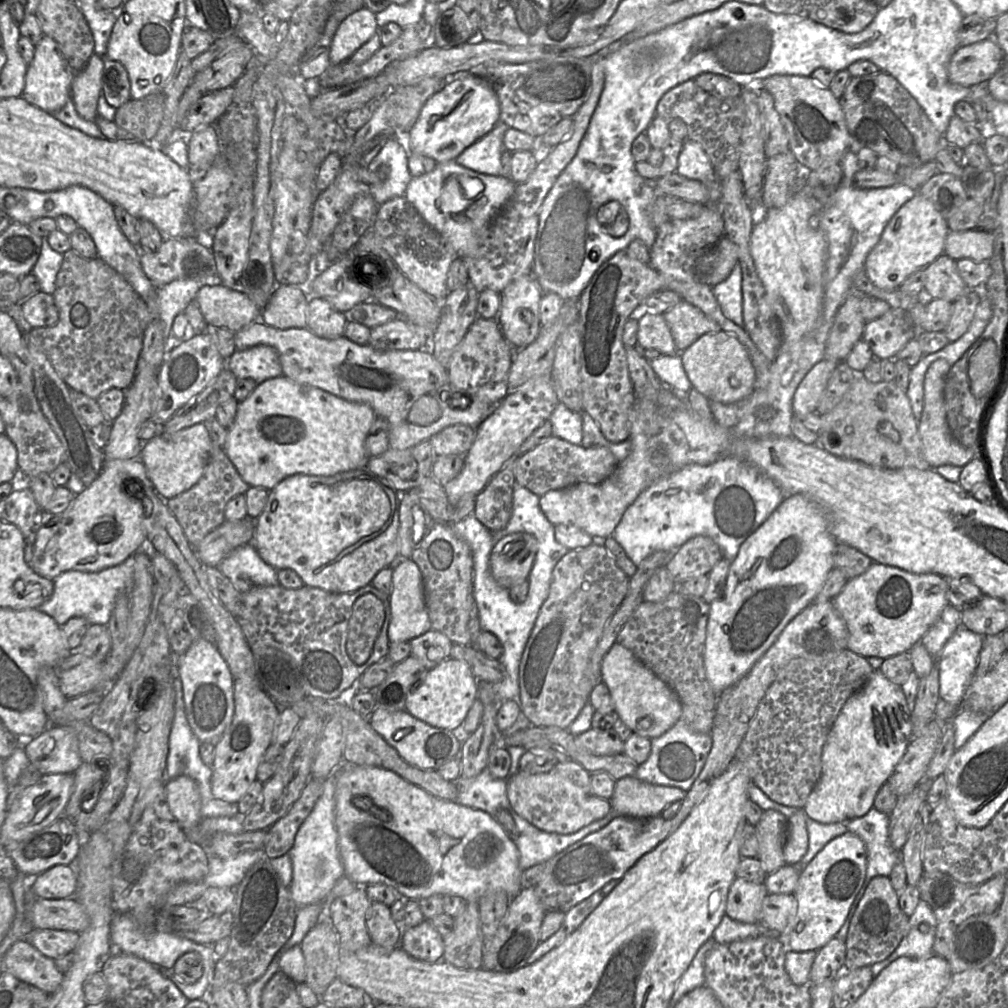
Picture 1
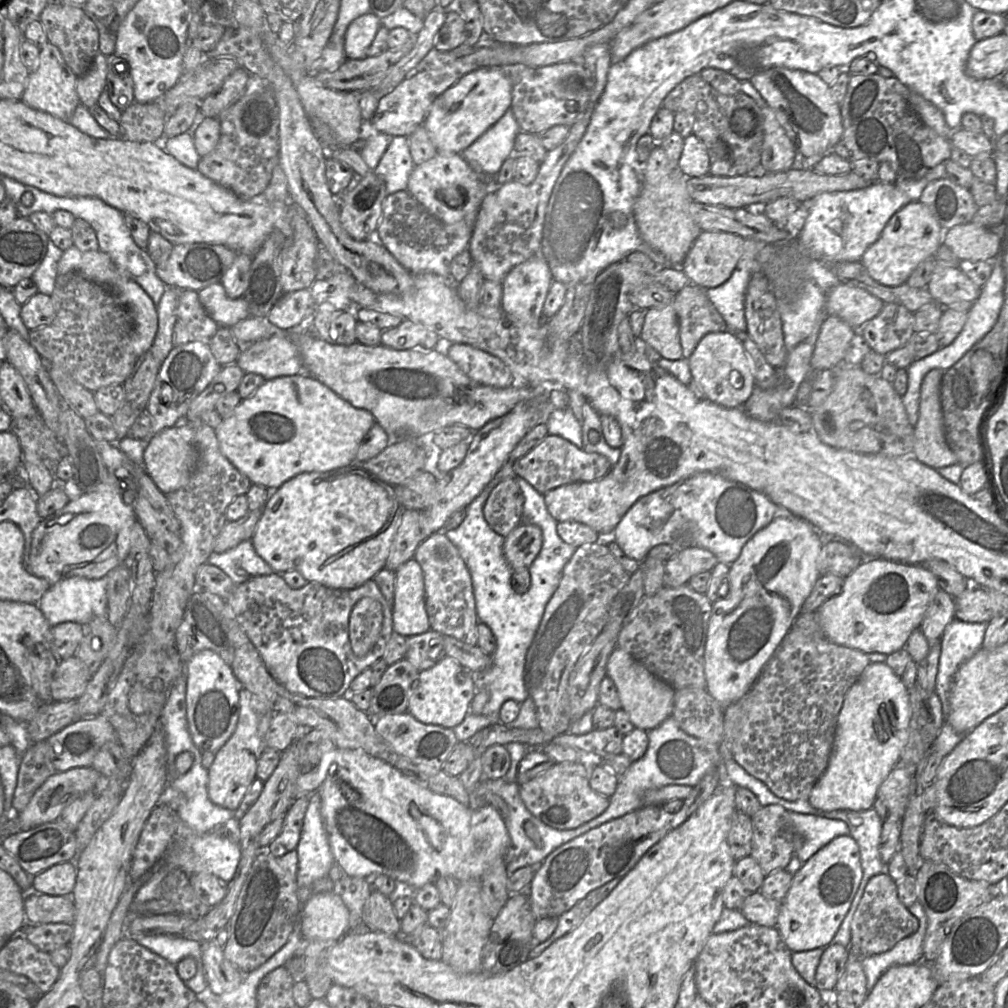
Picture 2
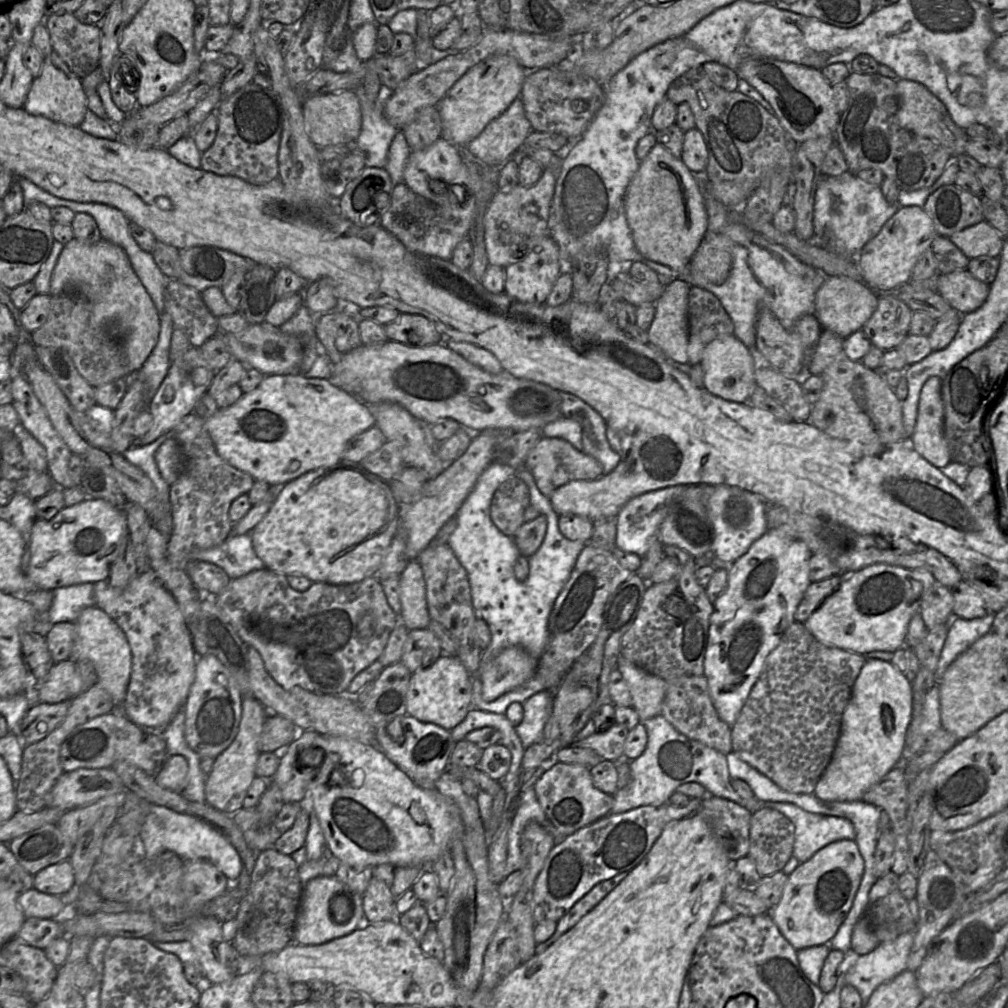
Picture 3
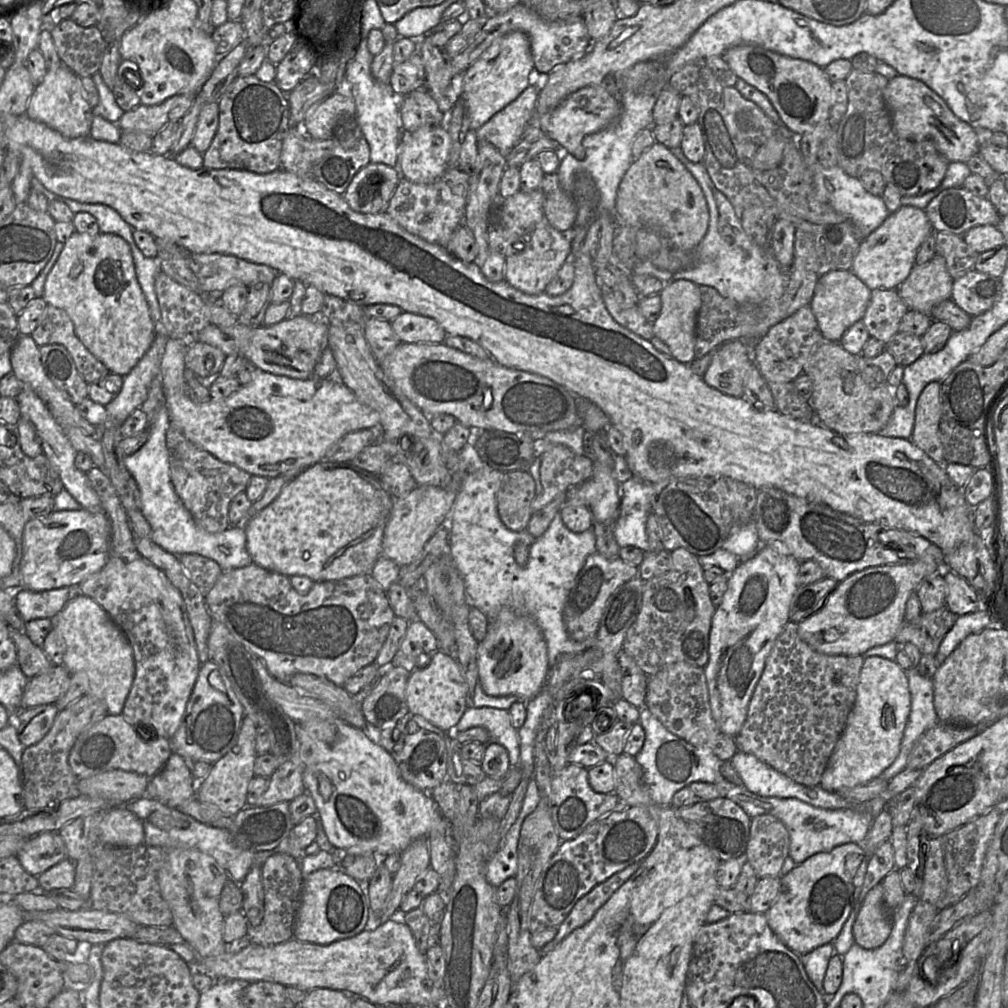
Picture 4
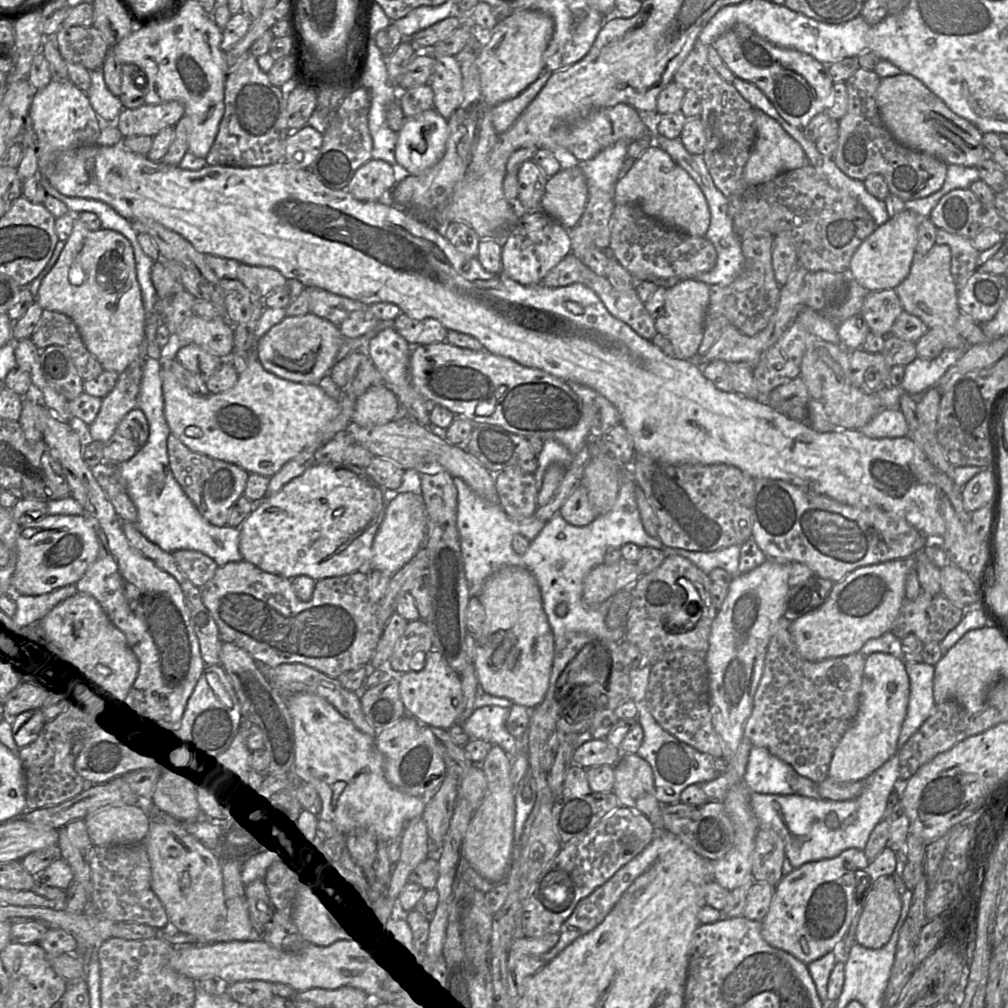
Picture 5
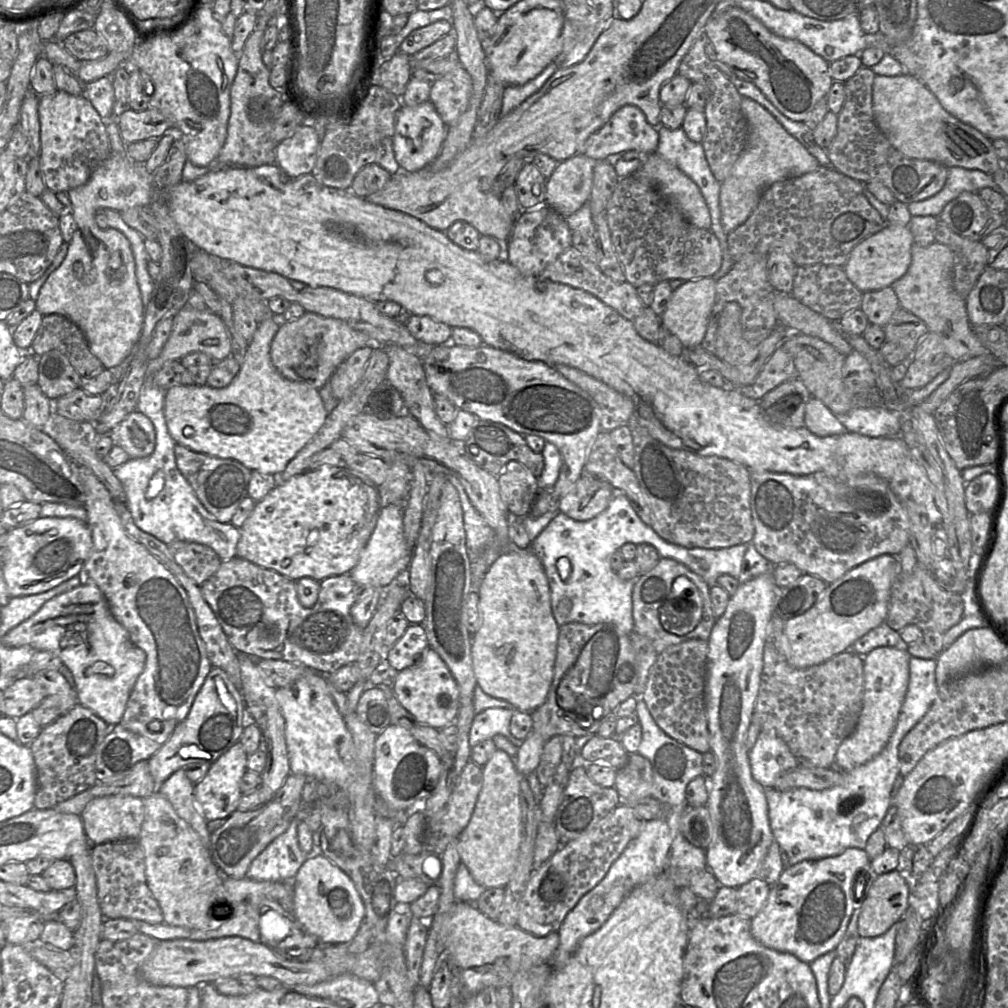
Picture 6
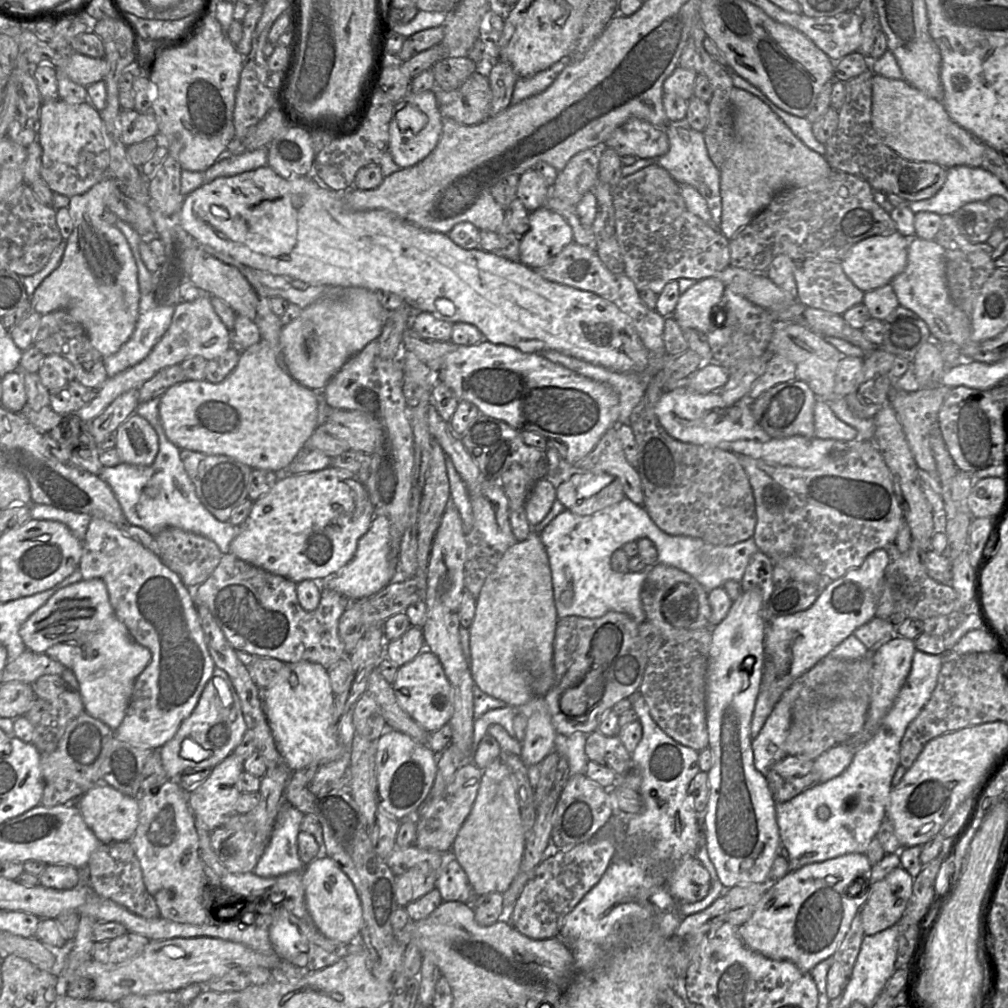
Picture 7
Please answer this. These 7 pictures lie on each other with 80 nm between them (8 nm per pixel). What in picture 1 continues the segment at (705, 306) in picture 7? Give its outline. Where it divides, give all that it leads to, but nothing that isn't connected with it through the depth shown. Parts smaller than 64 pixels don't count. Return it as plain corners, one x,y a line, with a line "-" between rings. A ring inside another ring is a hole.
646,313
638,323
637,346
641,349
655,349
661,355
678,353
663,314

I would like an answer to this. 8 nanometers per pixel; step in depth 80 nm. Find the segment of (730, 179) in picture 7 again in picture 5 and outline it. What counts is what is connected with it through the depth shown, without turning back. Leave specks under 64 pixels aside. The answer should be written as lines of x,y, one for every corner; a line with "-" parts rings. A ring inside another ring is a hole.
755,109
754,115
757,130
756,141
742,174
742,179
748,187
763,184
772,180
779,174
809,164
801,145
787,134
775,119
759,109

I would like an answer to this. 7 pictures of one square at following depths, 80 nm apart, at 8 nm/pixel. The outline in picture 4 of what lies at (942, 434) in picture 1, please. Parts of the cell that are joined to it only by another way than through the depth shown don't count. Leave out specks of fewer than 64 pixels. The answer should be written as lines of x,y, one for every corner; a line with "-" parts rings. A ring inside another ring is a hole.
930,382
921,392
910,440
938,464
946,463
940,439
941,385

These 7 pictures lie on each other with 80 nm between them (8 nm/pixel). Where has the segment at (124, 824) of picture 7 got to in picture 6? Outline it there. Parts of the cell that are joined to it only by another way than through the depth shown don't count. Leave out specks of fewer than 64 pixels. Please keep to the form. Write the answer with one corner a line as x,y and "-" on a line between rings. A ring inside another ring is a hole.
130,795
97,797
80,816
91,845
137,840
144,821
144,802

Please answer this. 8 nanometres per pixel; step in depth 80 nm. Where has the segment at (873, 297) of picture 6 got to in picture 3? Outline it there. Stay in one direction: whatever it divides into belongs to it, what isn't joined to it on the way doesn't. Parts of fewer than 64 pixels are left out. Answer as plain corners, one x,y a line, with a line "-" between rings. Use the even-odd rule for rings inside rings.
878,295
878,306
863,331
871,345
887,351
897,348
909,334
911,309
890,295

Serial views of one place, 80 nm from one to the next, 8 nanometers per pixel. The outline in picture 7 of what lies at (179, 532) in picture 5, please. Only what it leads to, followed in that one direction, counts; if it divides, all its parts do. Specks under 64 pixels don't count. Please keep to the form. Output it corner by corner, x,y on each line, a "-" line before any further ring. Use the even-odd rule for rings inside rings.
159,398
139,403
135,413
147,420
158,435
159,450
154,462
149,466
120,463
113,467
103,467
98,475
111,488
125,518
153,536
168,527
179,528
213,541
222,554
230,553
230,543
238,528
229,521
217,520
199,500
181,461
181,449
165,434
159,416

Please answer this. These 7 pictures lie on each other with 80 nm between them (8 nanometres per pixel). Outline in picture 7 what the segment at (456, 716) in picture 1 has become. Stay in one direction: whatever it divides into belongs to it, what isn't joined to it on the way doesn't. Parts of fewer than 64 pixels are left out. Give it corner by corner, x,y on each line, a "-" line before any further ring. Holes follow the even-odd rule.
424,648
413,660
400,666
392,683
402,709
428,732
449,723
454,712
454,692
439,659

